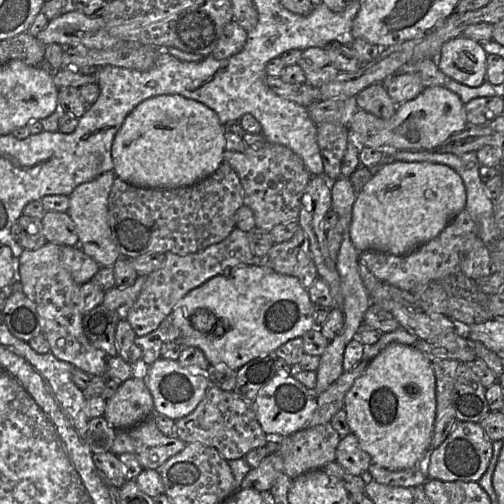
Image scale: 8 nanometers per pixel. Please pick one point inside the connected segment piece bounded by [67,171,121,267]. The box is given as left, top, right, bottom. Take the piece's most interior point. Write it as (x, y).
(88, 208)

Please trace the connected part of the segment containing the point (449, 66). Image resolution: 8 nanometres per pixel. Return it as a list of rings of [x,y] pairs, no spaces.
[[[464,35],[447,41],[435,59],[450,79],[477,87],[486,80],[487,53],[480,43]]]

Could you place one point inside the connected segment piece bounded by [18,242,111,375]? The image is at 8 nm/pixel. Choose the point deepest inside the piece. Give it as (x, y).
(45, 281)

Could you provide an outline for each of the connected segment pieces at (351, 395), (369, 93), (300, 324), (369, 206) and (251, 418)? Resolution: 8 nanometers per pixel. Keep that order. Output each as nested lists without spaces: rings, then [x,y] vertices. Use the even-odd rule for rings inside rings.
[[[399,343],[388,345],[368,364],[362,375],[355,380],[345,396],[343,409],[346,412],[347,423],[350,427],[351,433],[358,439],[362,450],[370,455],[373,464],[391,471],[399,471],[418,466],[419,462],[426,455],[429,455],[430,457],[430,453],[433,451],[430,450],[430,444],[436,418],[436,380],[432,368],[432,361],[424,353],[413,346]]]
[[[375,83],[364,88],[354,97],[353,104],[356,108],[382,119],[391,118],[398,105],[390,98],[382,83]]]
[[[254,264],[233,268],[191,290],[176,304],[171,315],[173,324],[180,331],[175,341],[184,348],[196,347],[202,350],[211,366],[226,365],[238,370],[249,361],[269,356],[287,341],[302,337],[307,331],[317,328],[315,309],[308,290],[297,278]],[[199,309],[211,312],[219,323],[228,320],[230,328],[221,336],[195,330],[190,319]]]
[[[392,160],[372,173],[371,179],[357,194],[349,227],[350,240],[361,253],[380,251],[406,256],[436,238],[466,207],[466,190],[459,174],[444,164]]]
[[[211,386],[198,406],[187,416],[175,421],[177,438],[188,443],[201,443],[213,447],[227,461],[244,458],[252,449],[265,447],[268,436],[263,431],[253,402],[241,398],[233,391],[224,391]]]

